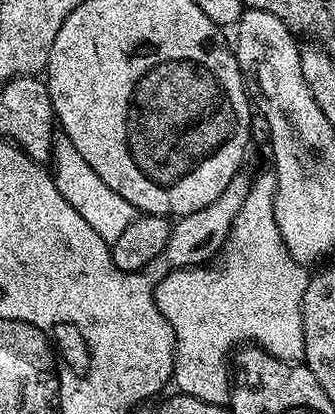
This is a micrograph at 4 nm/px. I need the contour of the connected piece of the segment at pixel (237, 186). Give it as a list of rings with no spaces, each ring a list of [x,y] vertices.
[[[238,172],[231,176],[231,184],[227,184],[227,188],[223,188],[223,192],[219,192],[219,196],[211,200],[207,208],[180,215],[172,223],[163,255],[164,261],[169,261],[168,265],[173,268],[192,268],[212,263],[222,253],[224,244],[229,239],[235,216],[239,216],[239,208],[243,208],[243,200],[247,200],[250,181],[250,175]]]

